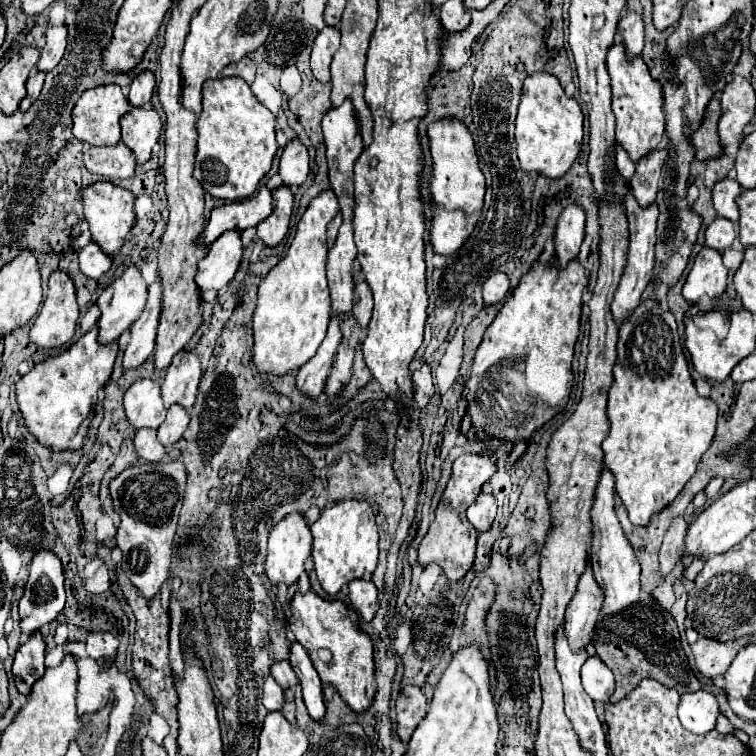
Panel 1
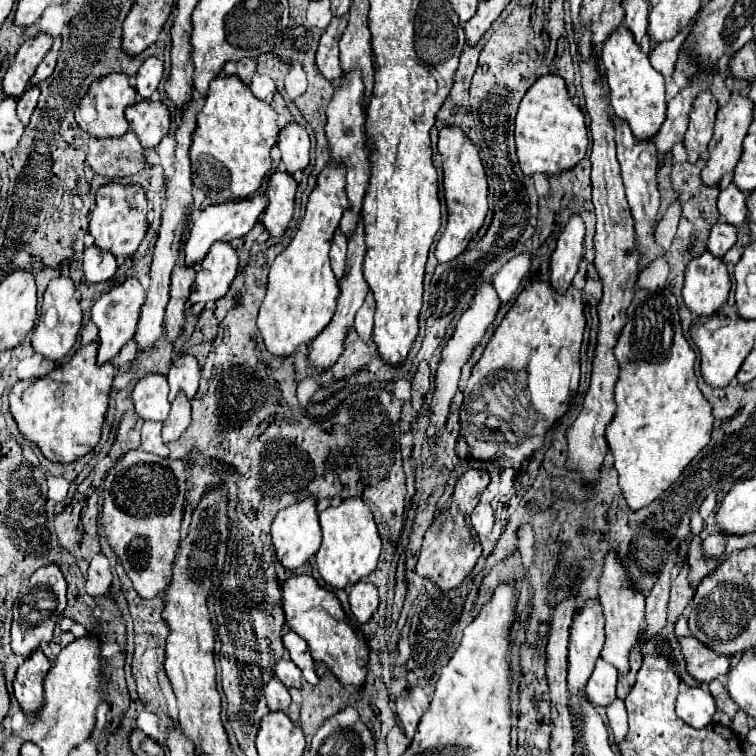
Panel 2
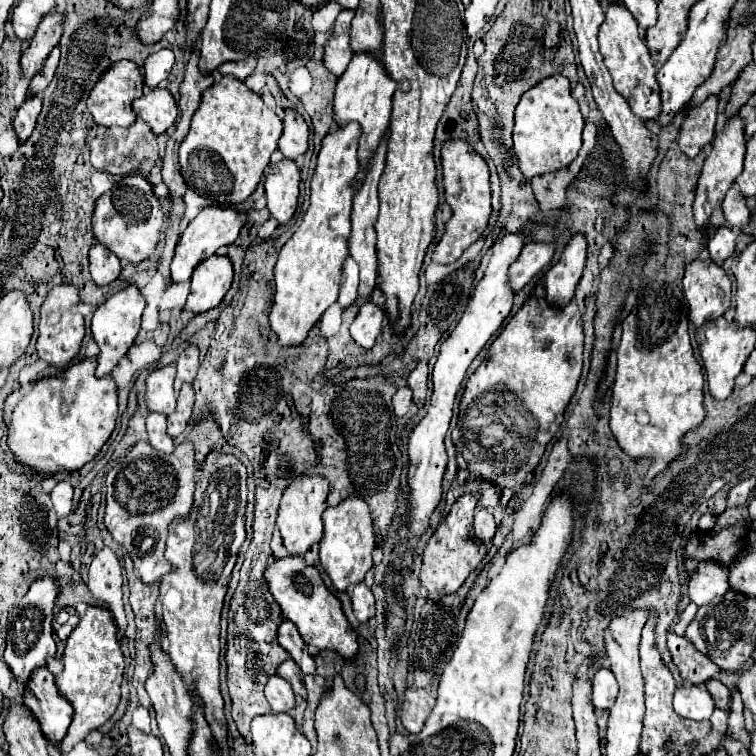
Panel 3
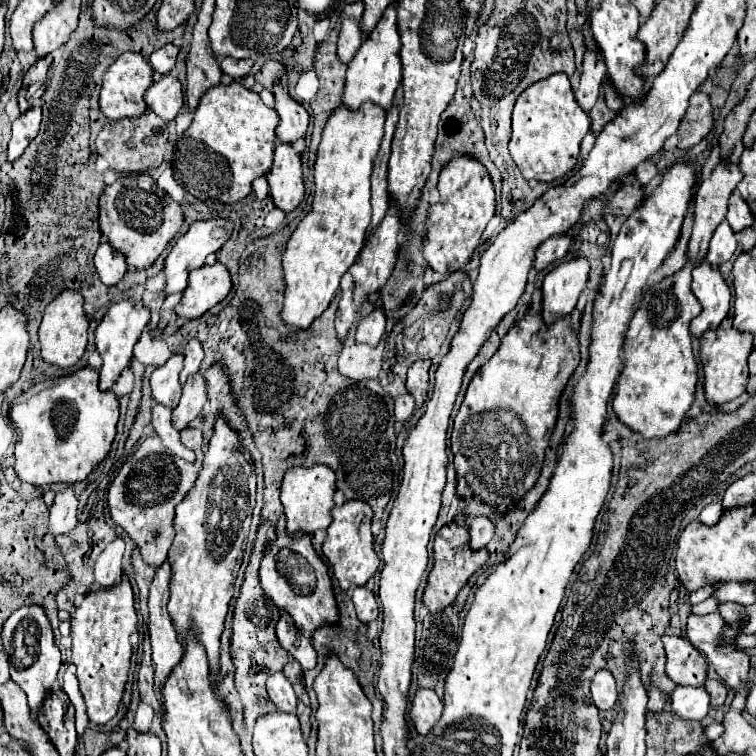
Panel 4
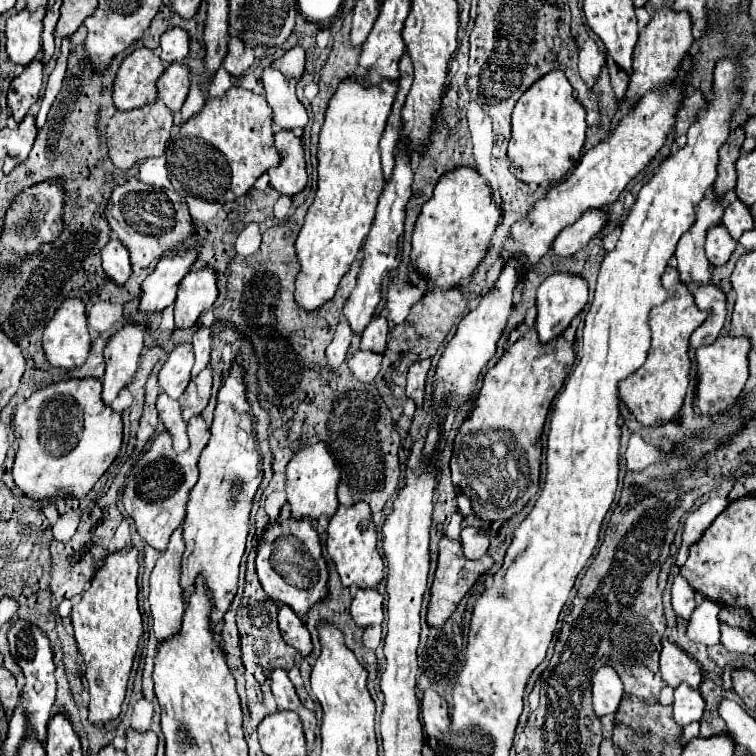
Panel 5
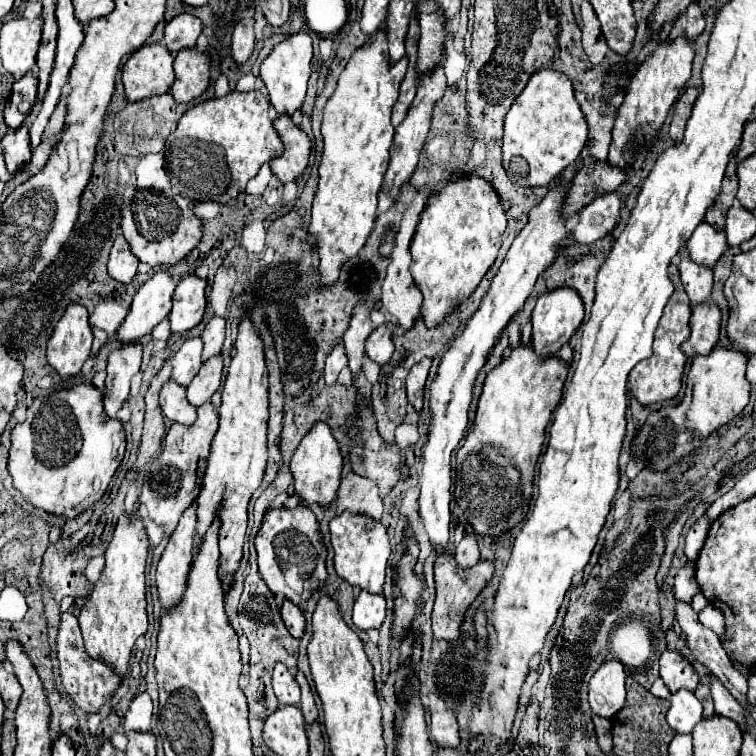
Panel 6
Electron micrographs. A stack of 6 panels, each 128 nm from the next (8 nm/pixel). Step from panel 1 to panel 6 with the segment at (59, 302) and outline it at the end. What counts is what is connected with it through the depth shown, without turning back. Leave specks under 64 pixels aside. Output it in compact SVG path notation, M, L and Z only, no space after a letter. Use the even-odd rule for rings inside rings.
M70 304L48 342L48 362L62 378L70 378L80 374L82 364L90 358L90 348L92 330L88 326L88 310L80 304Z

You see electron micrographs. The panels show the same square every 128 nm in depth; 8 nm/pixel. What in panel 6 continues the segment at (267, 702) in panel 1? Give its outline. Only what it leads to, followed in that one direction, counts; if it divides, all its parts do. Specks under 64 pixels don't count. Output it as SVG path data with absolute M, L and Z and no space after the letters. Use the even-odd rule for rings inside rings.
M284 664L274 666L272 686L274 686L274 694L282 706L300 702L300 686L296 684L294 674Z

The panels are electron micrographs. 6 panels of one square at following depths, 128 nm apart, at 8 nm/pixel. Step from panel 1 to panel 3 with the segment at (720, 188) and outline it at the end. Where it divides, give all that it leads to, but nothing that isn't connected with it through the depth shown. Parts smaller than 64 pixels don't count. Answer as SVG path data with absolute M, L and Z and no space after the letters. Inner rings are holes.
M736 184L728 190L728 194L726 194L724 202L722 202L722 210L724 210L724 218L728 220L728 224L732 228L742 230L744 226L748 226L750 210L746 206L746 198L740 194Z

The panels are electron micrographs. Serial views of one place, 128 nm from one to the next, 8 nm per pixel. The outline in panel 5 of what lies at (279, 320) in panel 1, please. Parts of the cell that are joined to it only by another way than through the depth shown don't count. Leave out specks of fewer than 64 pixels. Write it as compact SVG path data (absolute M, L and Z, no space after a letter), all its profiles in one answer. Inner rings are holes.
M350 76L342 80L326 108L318 142L318 190L296 240L302 266L296 278L296 302L306 310L318 308L334 296L370 232L378 196L384 188L378 142L384 134L396 92L398 80L382 80L372 88L364 88L364 84L356 84L356 76Z

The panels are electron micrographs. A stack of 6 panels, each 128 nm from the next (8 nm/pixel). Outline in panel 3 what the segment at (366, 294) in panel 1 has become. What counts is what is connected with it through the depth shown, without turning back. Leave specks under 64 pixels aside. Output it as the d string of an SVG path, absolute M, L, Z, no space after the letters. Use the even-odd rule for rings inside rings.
M366 302L350 326L350 334L364 350L370 350L382 332L386 314L374 302Z

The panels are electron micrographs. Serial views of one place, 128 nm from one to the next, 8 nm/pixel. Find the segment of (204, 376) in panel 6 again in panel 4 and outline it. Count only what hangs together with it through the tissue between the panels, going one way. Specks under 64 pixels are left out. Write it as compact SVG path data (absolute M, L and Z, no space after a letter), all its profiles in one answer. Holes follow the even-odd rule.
M198 372L188 378L188 382L182 388L180 404L172 412L172 424L176 430L184 430L204 408L206 404L206 380Z

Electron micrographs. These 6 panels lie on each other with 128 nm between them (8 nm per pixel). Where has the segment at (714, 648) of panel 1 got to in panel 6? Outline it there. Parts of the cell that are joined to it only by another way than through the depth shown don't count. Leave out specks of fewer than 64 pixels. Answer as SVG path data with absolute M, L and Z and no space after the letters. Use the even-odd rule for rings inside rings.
M664 652L660 656L660 678L670 692L678 692L680 688L694 692L698 686L698 674L678 652Z

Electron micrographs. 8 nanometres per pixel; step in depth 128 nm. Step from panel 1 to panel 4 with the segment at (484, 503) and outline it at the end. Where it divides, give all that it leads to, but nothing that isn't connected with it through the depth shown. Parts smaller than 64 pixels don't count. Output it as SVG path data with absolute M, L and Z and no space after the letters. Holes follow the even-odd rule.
M480 516L470 522L470 548L472 550L484 548L492 540L492 536L494 536L494 524L490 522L490 518Z

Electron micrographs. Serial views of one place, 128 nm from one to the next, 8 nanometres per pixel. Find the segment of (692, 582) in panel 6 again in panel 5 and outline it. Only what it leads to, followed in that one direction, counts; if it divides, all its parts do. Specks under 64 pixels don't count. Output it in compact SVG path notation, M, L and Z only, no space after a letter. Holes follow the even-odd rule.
M678 574L672 584L672 608L678 616L684 620L690 620L690 614L694 610L694 592L690 590L690 584Z

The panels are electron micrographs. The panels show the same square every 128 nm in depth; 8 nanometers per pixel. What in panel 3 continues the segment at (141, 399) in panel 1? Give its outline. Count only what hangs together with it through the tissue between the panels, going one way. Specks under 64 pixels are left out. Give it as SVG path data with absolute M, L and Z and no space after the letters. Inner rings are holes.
M176 362L156 368L146 378L146 404L152 412L172 414L176 408L176 392L174 392L174 378L176 378Z

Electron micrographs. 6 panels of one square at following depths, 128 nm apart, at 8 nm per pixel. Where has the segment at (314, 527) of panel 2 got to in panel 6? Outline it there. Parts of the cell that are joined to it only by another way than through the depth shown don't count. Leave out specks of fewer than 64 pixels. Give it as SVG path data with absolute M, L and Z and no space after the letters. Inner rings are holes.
M316 422L308 430L308 434L302 438L302 442L298 444L298 448L292 456L292 462L290 462L290 470L292 470L294 482L296 482L294 484L296 494L302 498L304 504L316 502L320 506L328 506L336 498L342 468L344 468L344 458L340 454L340 446L338 446L336 438L332 436L332 430L324 422Z

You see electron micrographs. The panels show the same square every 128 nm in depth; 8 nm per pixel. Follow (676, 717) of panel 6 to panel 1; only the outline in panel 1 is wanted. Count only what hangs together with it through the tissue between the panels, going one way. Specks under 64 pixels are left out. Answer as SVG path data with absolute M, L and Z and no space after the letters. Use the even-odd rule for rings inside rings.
M706 690L680 696L678 718L682 726L692 734L706 734L708 730L712 730L716 724L718 712L720 710L718 710L716 698Z

